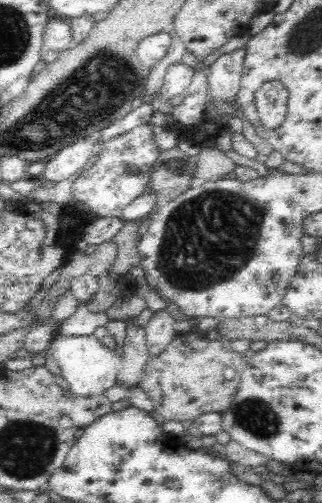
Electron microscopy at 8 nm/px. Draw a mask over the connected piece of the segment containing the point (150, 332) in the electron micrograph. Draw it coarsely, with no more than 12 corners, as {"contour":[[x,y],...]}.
{"contour":[[167,308],[153,311],[144,325],[150,355],[174,338],[175,320]]}

